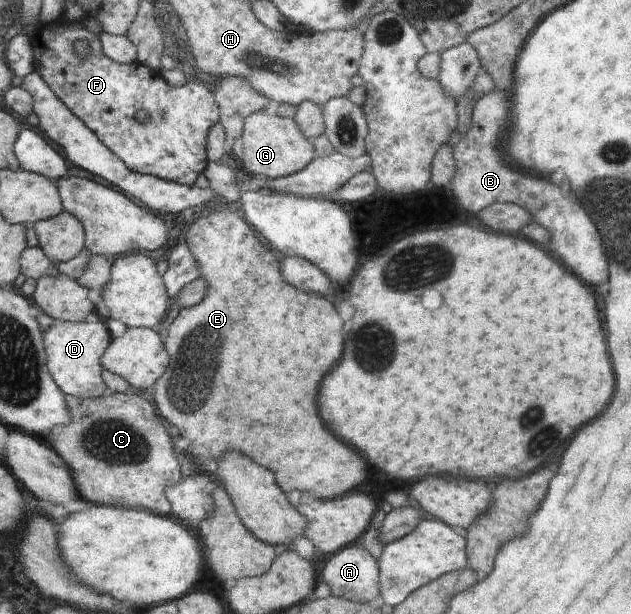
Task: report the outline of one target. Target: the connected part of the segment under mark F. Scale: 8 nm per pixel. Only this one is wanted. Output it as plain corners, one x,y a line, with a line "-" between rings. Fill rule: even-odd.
77,21
42,22
28,35
33,50
34,71
49,86
49,90
57,96
76,117
81,119
87,128
115,156
118,156
129,170
139,174
151,174
163,178
167,182
175,182
187,186
196,184
197,176
201,176
208,166
208,134
213,125
220,122
220,107
215,95
204,85
187,82
181,87
167,84
159,71
139,62
119,64
103,54
99,35
-
75,42
87,42
91,52
87,58
79,58
75,52
-
145,112
147,122
137,122
135,114

